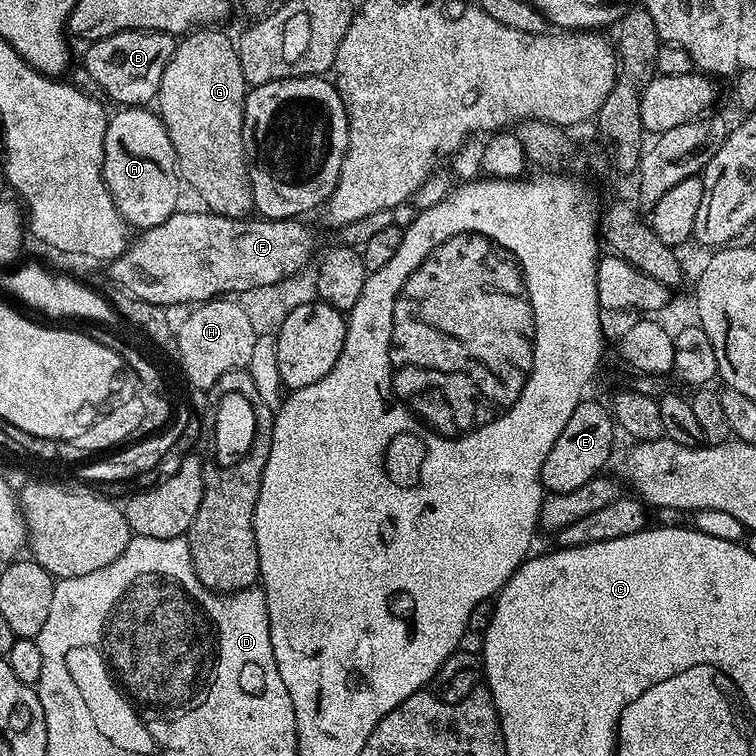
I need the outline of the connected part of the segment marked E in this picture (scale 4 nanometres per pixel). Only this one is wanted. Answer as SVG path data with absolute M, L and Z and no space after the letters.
M591 398L581 400L574 414L570 414L570 422L562 426L562 434L558 434L558 442L550 446L550 454L546 454L546 462L542 462L541 485L552 494L578 490L578 486L586 486L586 482L590 482L605 471L604 467L612 456L612 439L615 436L618 436L618 428L611 411Z

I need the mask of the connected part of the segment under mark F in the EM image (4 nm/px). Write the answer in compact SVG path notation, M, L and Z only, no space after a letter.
M177 210L170 218L166 218L166 222L162 222L162 226L143 229L137 235L140 237L137 240L135 237L129 243L128 249L117 260L107 265L106 271L113 285L119 285L129 296L135 296L148 303L163 306L188 303L191 305L193 302L214 300L225 294L239 294L252 287L282 282L313 263L312 251L316 248L316 240L312 237L311 230L304 225L303 219L248 220L252 218L224 217L209 210L184 211Z

